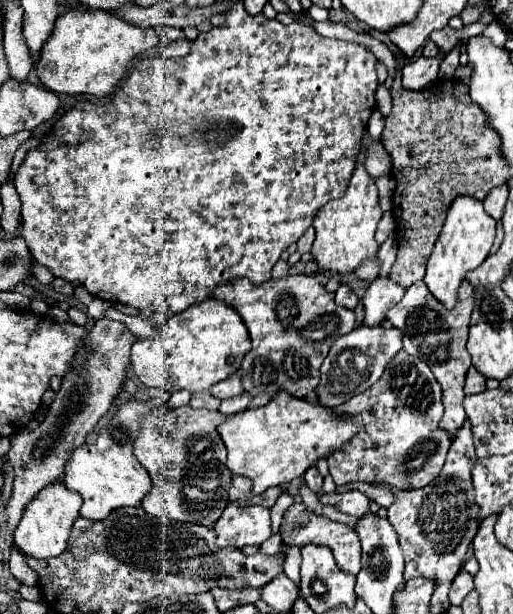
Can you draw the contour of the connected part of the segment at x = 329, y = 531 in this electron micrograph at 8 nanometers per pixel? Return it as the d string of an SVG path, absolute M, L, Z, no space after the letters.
M294 503L286 513L284 513L284 519L282 519L282 525L280 525L280 535L282 535L282 541L284 543L290 543L290 545L306 545L306 543L318 543L318 545L328 545L334 553L334 559L338 563L338 567L346 573L352 573L356 575L360 571L360 541L358 541L358 535L352 527L344 525L344 523L336 523L336 521L330 521L326 517L320 517L308 509L304 509L302 503Z

